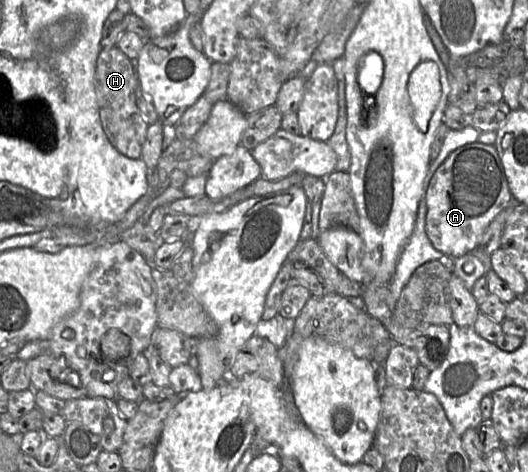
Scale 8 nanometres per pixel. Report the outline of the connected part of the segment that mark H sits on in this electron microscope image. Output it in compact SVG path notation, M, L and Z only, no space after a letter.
M116 45L101 49L96 59L94 88L102 129L111 145L130 159L141 157L142 146L149 127L136 104L137 87L138 78L133 60Z

